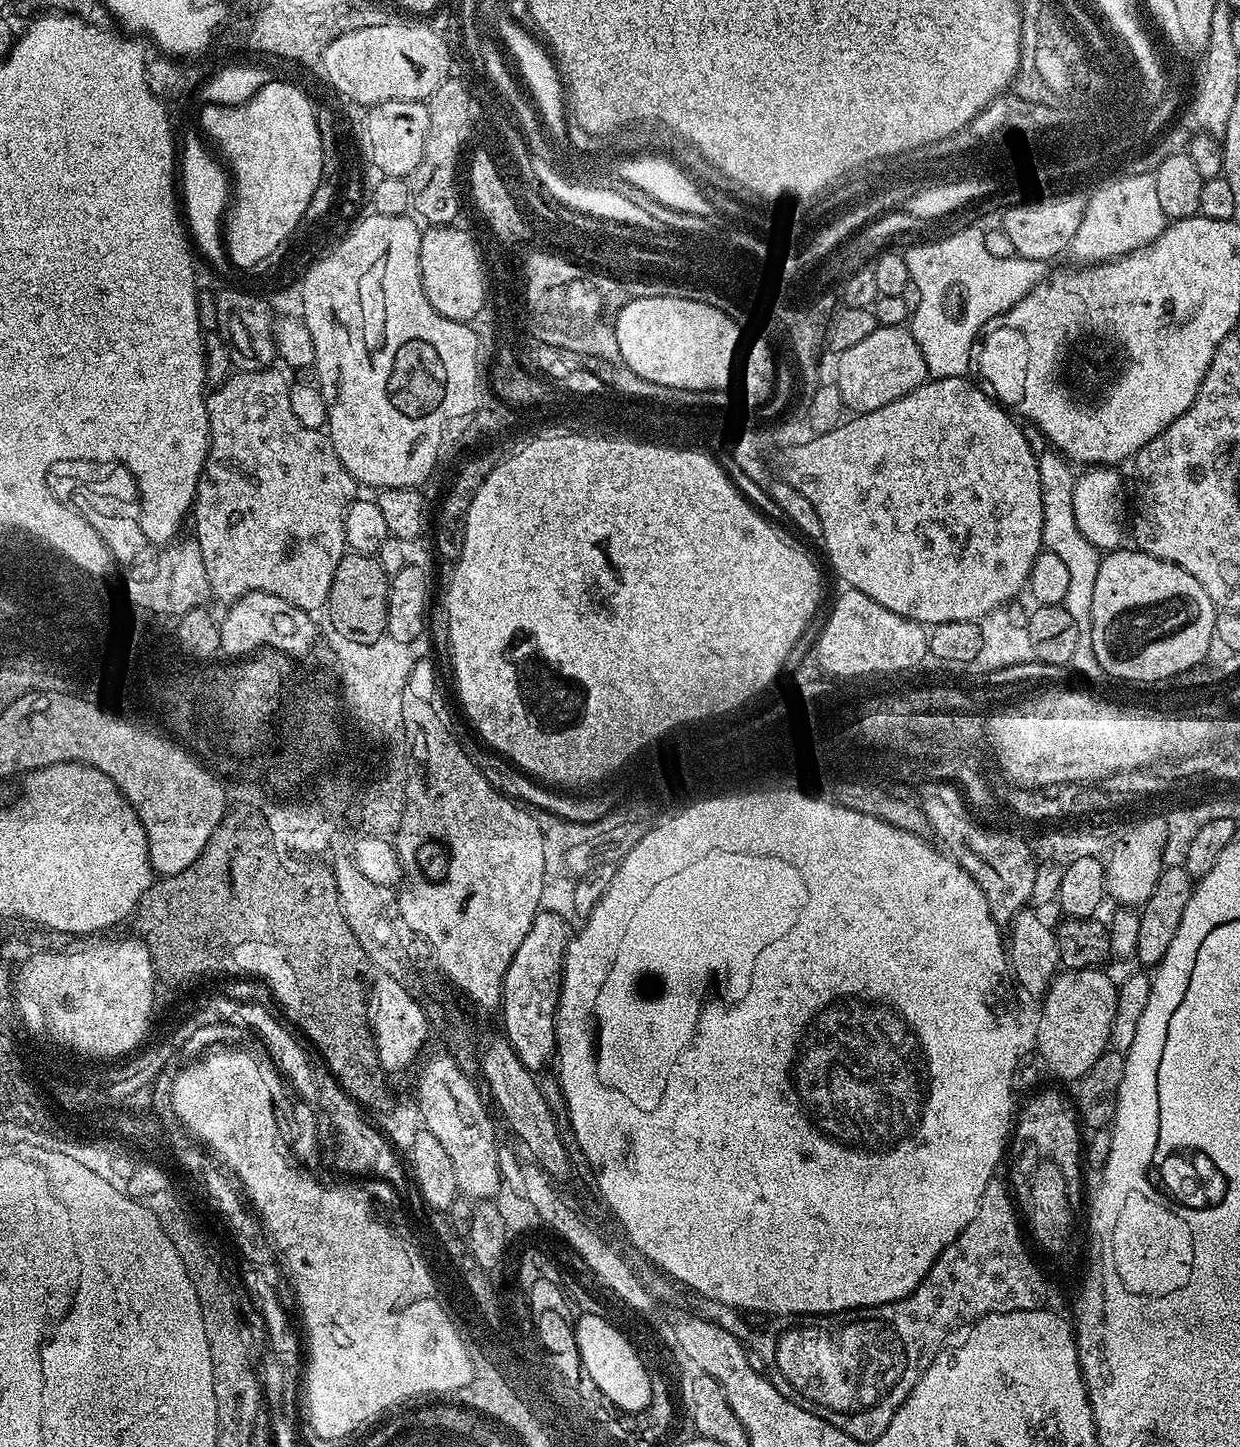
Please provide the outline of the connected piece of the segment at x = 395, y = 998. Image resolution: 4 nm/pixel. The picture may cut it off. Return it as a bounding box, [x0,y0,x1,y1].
[368,975,430,1068]

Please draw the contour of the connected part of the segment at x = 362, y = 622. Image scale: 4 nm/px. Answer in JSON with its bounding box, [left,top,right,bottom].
[326,551,389,645]

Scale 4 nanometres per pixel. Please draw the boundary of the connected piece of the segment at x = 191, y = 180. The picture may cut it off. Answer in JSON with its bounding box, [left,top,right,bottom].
[178,133,232,276]

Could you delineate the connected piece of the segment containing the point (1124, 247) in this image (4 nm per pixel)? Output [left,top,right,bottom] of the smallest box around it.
[1070,171,1166,265]

